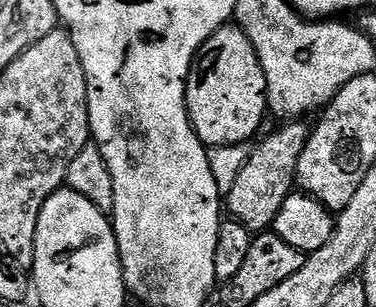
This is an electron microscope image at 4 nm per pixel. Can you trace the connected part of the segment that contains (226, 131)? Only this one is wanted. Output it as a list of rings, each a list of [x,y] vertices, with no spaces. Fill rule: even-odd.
[[[224,26],[204,42],[186,80],[186,109],[207,149],[244,144],[259,135],[262,119],[268,116],[266,79],[260,58],[241,27]]]

